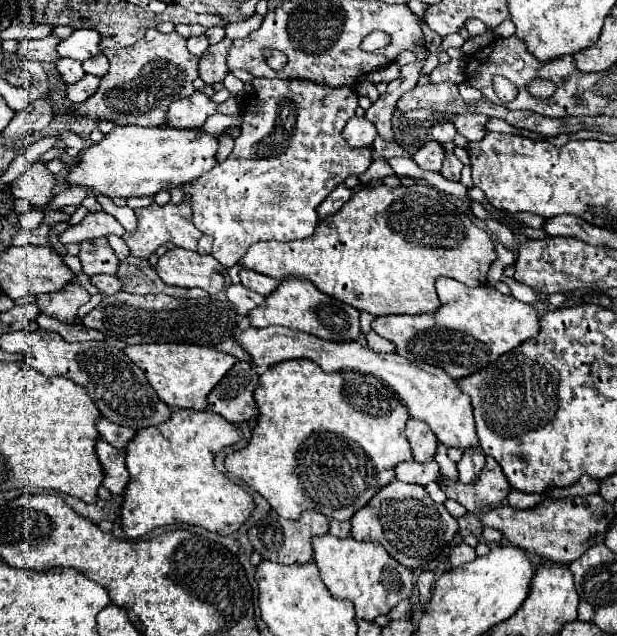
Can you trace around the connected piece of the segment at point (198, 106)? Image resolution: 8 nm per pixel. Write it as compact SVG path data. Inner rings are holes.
M194 92L190 98L176 100L170 104L168 124L176 126L176 128L194 128L194 126L202 126L206 122L206 118L216 112L236 114L236 112L240 112L240 102L230 98L222 104L216 104L204 92Z

